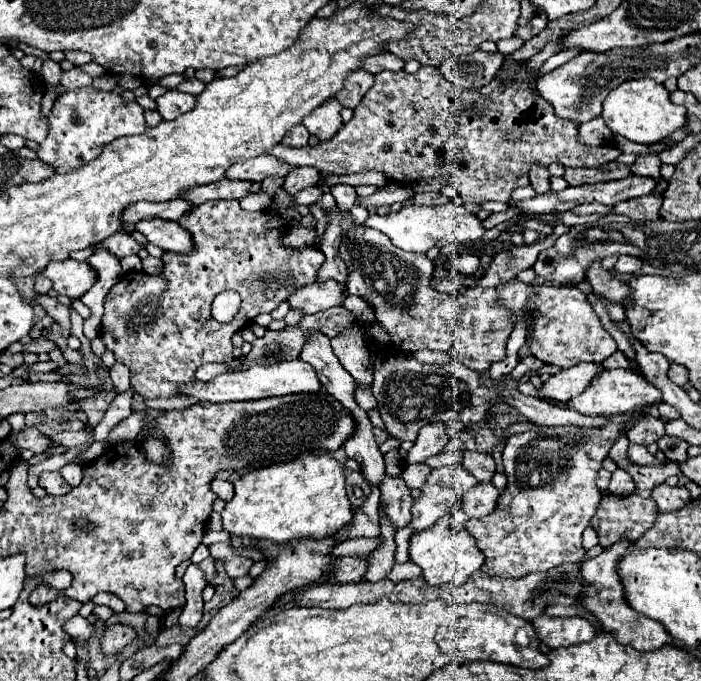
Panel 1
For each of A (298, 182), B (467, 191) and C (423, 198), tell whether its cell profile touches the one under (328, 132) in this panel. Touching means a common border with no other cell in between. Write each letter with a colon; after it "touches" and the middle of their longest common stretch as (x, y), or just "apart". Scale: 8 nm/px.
A: apart
B: touches (334, 135)
C: apart

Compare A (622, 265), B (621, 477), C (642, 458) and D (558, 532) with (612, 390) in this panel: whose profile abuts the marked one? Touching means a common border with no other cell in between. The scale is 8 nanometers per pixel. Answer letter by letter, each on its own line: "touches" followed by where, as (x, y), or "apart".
A: apart
B: apart
C: apart
D: touches (621, 414)

